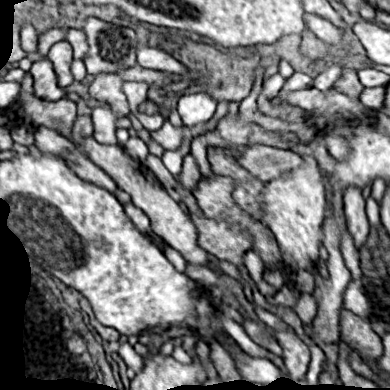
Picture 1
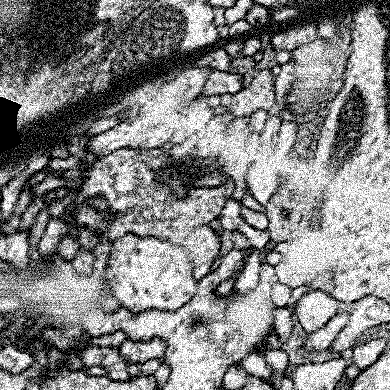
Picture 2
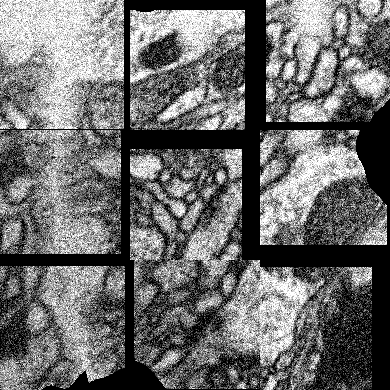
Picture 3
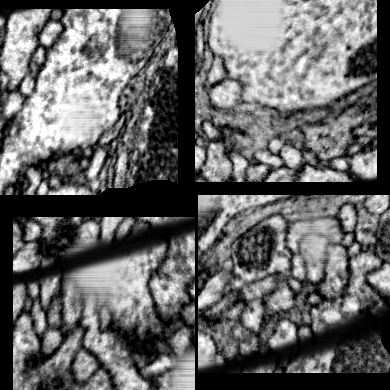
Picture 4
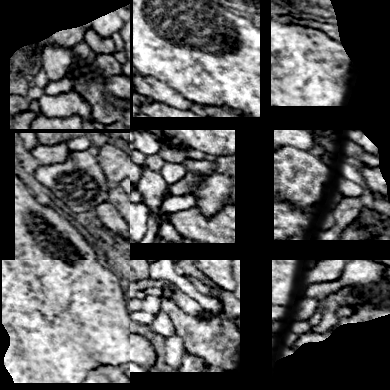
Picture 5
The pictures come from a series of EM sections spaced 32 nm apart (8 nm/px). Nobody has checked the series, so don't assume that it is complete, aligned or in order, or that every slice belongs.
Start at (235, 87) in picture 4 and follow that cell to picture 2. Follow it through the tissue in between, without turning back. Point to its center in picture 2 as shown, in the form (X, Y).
(319, 341)

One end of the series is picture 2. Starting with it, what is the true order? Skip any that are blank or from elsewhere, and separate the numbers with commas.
2, 5, 1, 3, 4

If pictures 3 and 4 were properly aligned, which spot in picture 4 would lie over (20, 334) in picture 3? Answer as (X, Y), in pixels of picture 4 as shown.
(66, 389)

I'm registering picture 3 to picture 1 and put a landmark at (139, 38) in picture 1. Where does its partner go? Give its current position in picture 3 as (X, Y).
(204, 75)

